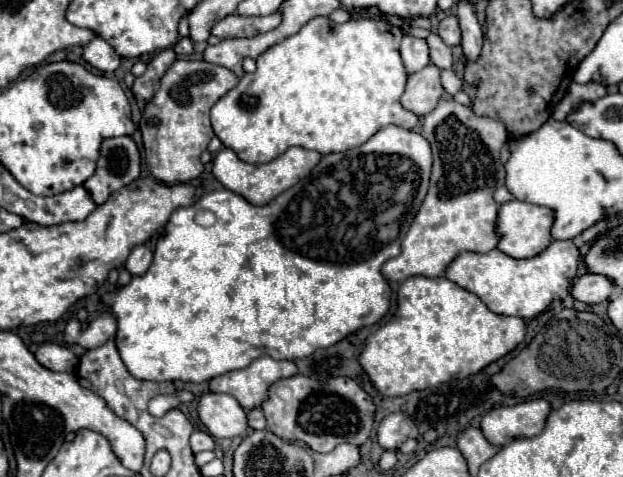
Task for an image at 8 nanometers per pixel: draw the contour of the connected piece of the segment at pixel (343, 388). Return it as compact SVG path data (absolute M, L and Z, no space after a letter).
M291 376L277 380L269 388L267 400L261 404L267 428L283 440L301 440L317 452L331 452L337 444L349 442L363 446L373 426L375 404L371 396L351 378L331 378L317 382L307 376Z

